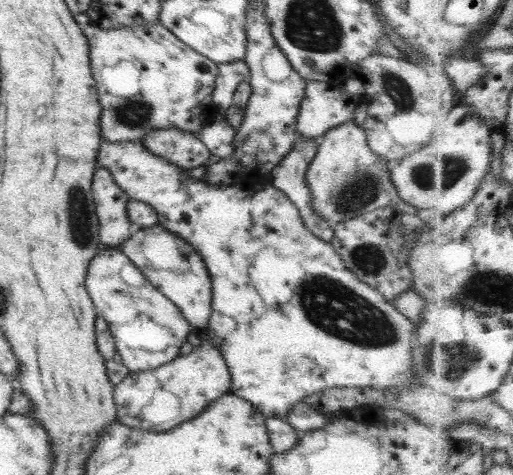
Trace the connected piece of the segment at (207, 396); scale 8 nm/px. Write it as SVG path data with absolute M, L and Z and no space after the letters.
M207 339L185 355L154 370L130 372L114 385L116 418L131 428L151 432L167 432L184 421L199 416L221 395L230 391L231 374L218 347Z

